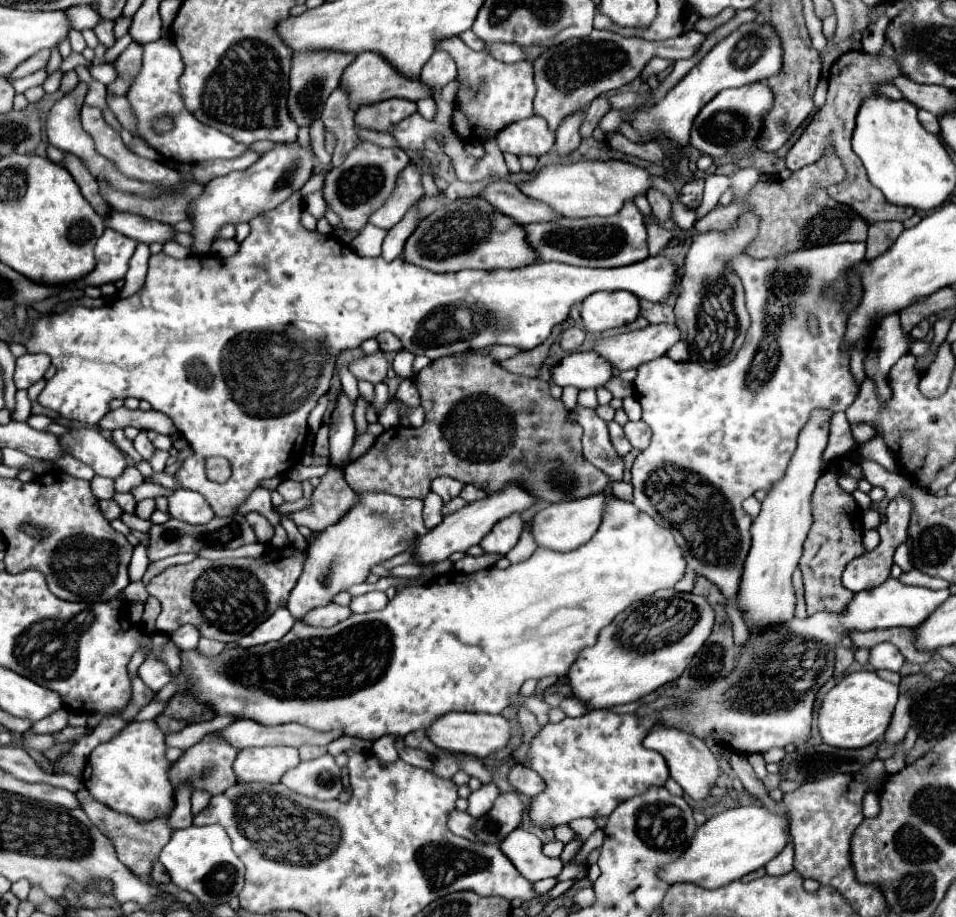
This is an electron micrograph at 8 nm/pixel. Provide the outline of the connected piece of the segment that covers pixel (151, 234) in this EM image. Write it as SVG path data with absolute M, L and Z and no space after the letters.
M111 209L111 215L107 215L105 225L111 227L113 231L119 231L131 239L135 239L137 243L147 243L151 245L153 241L159 243L167 243L173 237L173 227L153 221L153 219L143 219L141 215L133 215L133 213L121 213Z

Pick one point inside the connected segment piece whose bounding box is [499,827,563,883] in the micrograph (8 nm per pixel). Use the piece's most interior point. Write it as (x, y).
(523, 848)

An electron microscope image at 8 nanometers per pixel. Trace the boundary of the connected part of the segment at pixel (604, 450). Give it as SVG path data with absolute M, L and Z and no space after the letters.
M575 407L577 423L583 427L583 455L589 463L593 463L597 469L601 469L611 481L623 479L623 457L615 451L609 439L607 423L599 419L593 409L587 407Z

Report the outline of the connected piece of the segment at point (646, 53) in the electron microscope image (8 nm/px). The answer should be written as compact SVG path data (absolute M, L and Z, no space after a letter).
M597 29L591 31L587 39L567 39L565 43L549 47L533 61L537 85L537 95L533 101L535 113L545 117L549 127L555 131L559 123L577 107L589 105L595 97L617 91L623 85L637 79L653 57L665 57L671 61L687 59L701 47L703 41L705 35L697 31L687 31L679 37L665 41L647 41L637 37L629 39L615 35L611 31L597 31Z

